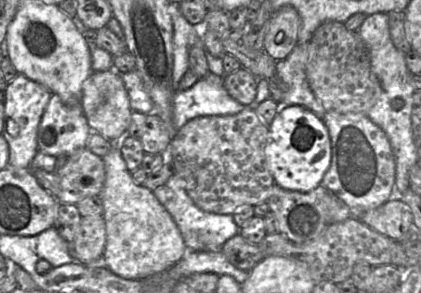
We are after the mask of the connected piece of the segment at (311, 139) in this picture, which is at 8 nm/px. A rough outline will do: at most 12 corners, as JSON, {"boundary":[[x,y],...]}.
{"boundary":[[304,107],[279,109],[265,155],[275,185],[320,186],[329,132]]}

